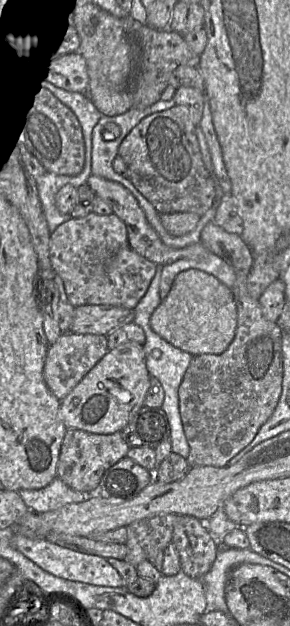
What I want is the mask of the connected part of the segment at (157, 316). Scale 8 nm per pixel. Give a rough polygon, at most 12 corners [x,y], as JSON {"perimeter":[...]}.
{"perimeter":[[180,272],[150,318],[192,356],[220,355],[237,327],[233,291]]}

